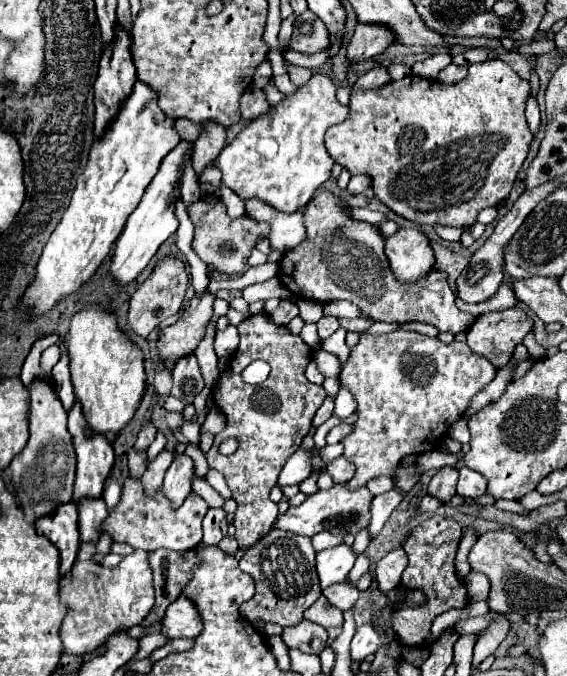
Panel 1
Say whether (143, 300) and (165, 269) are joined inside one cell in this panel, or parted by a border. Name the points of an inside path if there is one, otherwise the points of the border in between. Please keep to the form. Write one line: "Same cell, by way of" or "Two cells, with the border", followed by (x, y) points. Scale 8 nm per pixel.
Same cell, by way of (154, 285)

